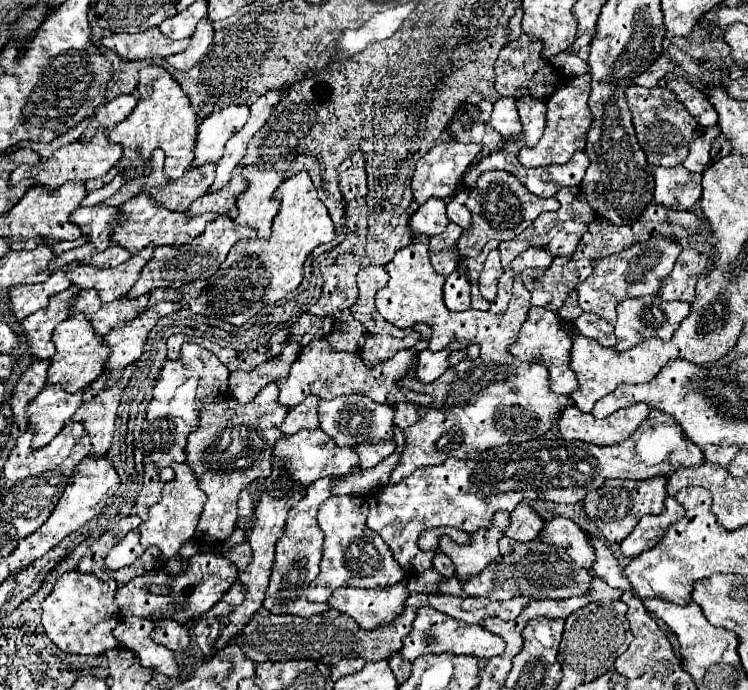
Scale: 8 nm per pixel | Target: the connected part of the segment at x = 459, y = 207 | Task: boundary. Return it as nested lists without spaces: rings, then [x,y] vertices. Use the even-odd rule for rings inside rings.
[[[457,199],[449,201],[449,205],[447,205],[447,217],[449,217],[453,223],[461,225],[461,227],[463,227],[463,231],[467,231],[467,229],[469,229],[471,213],[469,213],[469,211],[467,211],[467,207],[465,207],[463,203],[459,203]]]

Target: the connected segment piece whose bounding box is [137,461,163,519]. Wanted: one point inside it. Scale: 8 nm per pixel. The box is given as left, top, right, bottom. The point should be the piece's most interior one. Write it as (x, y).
(151, 493)

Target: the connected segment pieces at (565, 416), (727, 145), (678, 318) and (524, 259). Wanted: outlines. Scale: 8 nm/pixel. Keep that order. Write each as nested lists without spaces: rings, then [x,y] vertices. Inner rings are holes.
[[[639,403],[629,409],[619,409],[609,417],[595,419],[591,413],[581,413],[575,407],[565,407],[559,413],[557,427],[563,439],[579,439],[597,445],[615,445],[627,439],[647,417],[647,413],[649,407]]]
[[[721,133],[721,135],[715,137],[715,141],[713,141],[713,147],[711,147],[711,159],[717,161],[717,159],[729,155],[729,153],[731,153],[731,141]]]
[[[645,295],[645,297],[631,297],[627,301],[621,301],[617,305],[617,323],[615,323],[615,335],[617,335],[617,345],[615,351],[627,351],[635,343],[649,339],[649,337],[659,337],[667,341],[675,329],[681,325],[681,321],[689,315],[689,303],[685,301],[663,301],[659,295]]]
[[[529,247],[527,251],[523,251],[521,255],[517,255],[513,261],[511,261],[511,269],[515,273],[521,273],[523,269],[527,267],[539,267],[539,269],[547,269],[553,261],[553,255],[543,249],[543,247]]]

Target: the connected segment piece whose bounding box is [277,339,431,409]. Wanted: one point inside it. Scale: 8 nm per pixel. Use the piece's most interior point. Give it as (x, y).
(322, 371)

